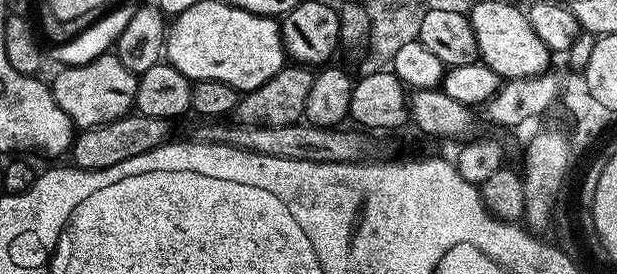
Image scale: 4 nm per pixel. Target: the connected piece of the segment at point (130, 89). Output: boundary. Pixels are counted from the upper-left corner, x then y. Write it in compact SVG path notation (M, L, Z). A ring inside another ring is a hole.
M104 54L88 64L64 67L59 71L49 87L57 106L69 114L76 129L99 128L123 118L135 107L139 76L123 65L118 55Z

